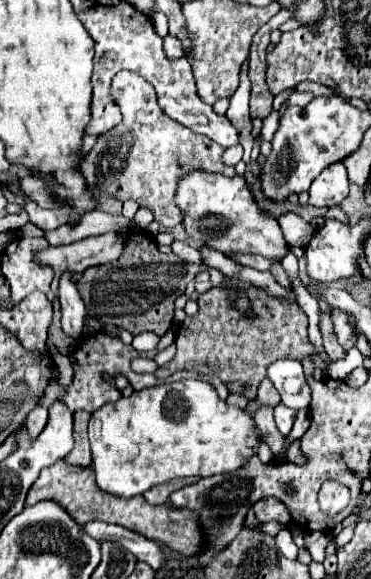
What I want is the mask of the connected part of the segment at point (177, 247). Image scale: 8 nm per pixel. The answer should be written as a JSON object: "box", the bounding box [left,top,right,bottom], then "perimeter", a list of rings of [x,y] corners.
{"box":[172,242,204,264],"perimeter":[[[174,242],[172,244],[174,252],[184,260],[184,262],[190,262],[190,264],[204,264],[204,258],[200,256],[200,252],[188,244],[182,244],[182,242]]]}

